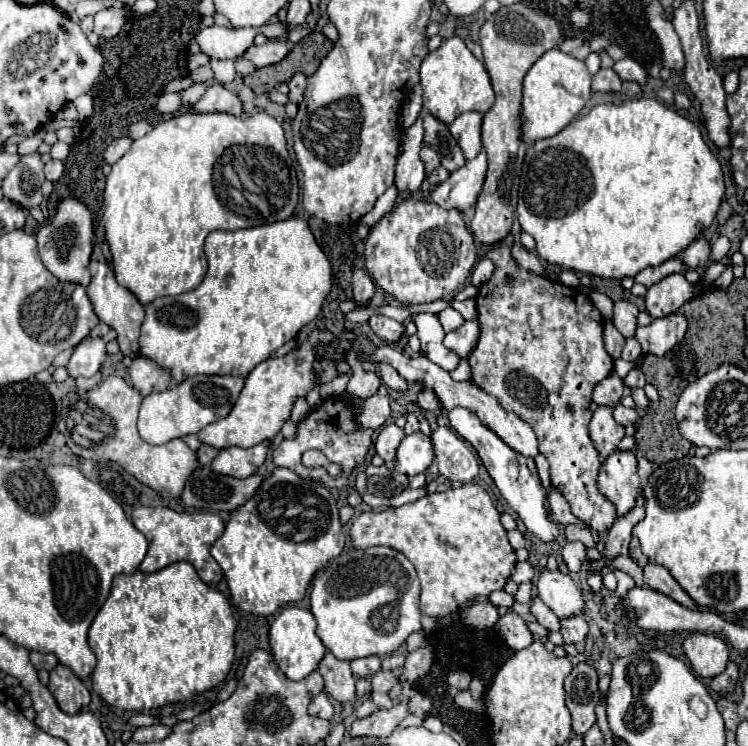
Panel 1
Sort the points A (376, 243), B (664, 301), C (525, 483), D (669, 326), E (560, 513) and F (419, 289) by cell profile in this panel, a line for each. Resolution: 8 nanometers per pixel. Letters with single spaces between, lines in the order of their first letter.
A F
B
C
D
E

